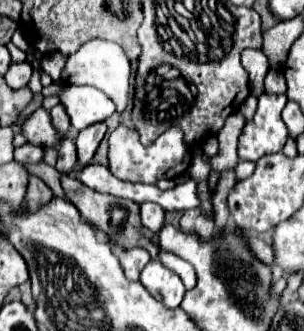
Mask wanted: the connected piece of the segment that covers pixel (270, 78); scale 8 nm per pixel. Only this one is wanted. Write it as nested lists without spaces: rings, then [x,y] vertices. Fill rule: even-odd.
[[[272,69],[268,71],[266,79],[264,79],[264,87],[268,93],[284,93],[286,91],[286,83],[284,83],[284,71],[274,73]]]

